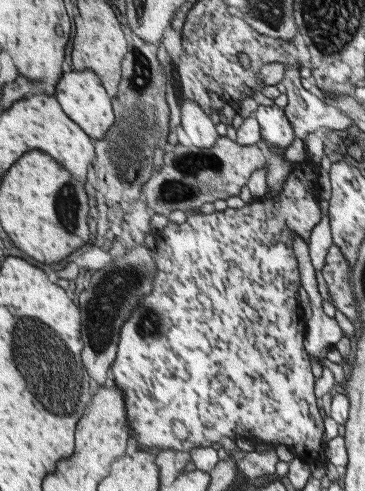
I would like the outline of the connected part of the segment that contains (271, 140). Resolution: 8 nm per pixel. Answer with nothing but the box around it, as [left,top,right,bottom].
[256,105,298,150]

